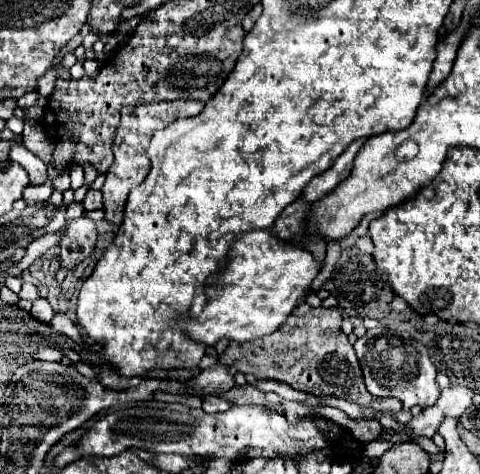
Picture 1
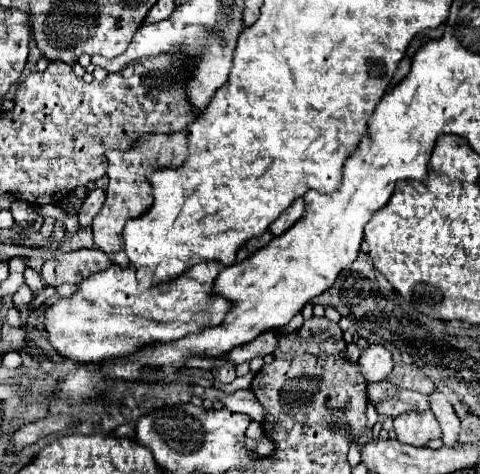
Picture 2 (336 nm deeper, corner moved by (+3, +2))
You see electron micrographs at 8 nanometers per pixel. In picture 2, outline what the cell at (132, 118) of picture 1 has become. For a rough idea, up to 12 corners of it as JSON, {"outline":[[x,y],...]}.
{"outline":[[185,131],[143,137],[109,151],[107,201],[93,219],[93,243],[113,263],[127,219],[151,205],[149,177],[187,157]]}

